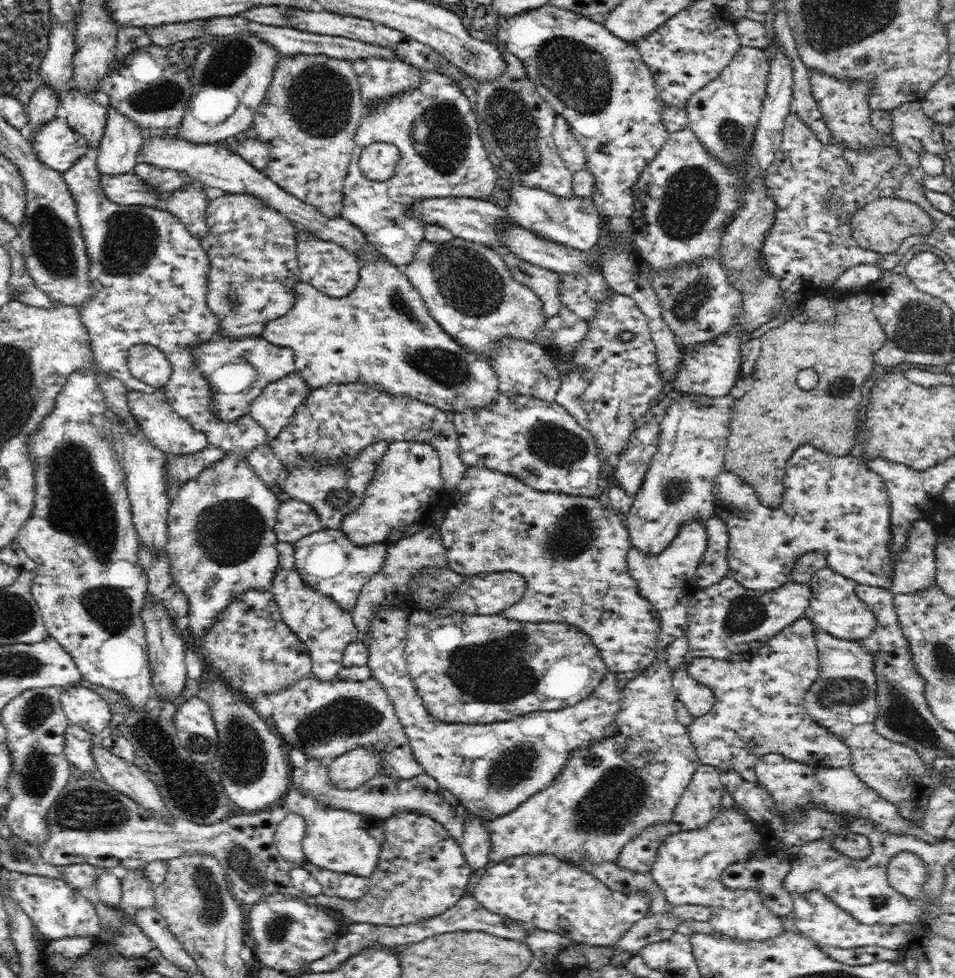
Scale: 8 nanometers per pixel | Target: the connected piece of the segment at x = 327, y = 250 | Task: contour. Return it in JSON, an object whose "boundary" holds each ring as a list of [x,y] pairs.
{"boundary":[[[299,229],[297,234],[297,260],[301,271],[301,280],[311,284],[321,293],[332,298],[342,298],[348,296],[356,288],[358,278],[360,278],[359,258],[352,255],[352,252],[342,246],[316,236],[305,234],[303,229]]]}

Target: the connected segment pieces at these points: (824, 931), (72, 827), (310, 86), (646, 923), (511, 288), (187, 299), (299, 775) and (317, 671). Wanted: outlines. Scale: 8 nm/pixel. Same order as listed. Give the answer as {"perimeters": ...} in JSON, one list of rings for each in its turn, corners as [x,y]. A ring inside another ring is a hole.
{"perimeters":[[[[817,890],[802,894],[791,893],[791,897],[793,898],[794,926],[816,944],[838,946],[844,949],[878,945],[892,950],[899,950],[908,945],[903,925],[864,924],[857,921],[849,912],[842,910],[829,896]]],[[[80,776],[78,780],[68,782],[60,796],[48,810],[48,838],[39,844],[42,858],[54,866],[67,867],[71,864],[92,864],[100,869],[109,869],[113,866],[122,866],[127,869],[144,868],[155,860],[178,858],[184,854],[210,854],[226,871],[232,896],[240,904],[256,904],[262,896],[268,894],[291,894],[308,900],[310,896],[297,889],[292,883],[289,872],[295,866],[286,860],[277,849],[275,832],[278,825],[289,813],[283,804],[268,808],[258,813],[229,816],[228,818],[207,825],[186,821],[184,818],[174,817],[172,822],[165,822],[161,818],[152,818],[150,813],[140,809],[136,801],[127,794],[116,791],[108,786],[103,779]]],[[[323,54],[281,56],[252,124],[258,141],[269,149],[264,173],[279,188],[314,206],[323,216],[340,217],[344,181],[363,106],[360,83],[349,60]]],[[[678,905],[670,908],[664,914],[648,913],[626,931],[615,948],[638,954],[644,946],[668,940],[678,932],[679,922],[697,920],[709,922],[712,909],[702,905]]],[[[453,237],[446,242],[436,244],[424,239],[418,245],[412,263],[404,266],[403,270],[440,327],[455,338],[460,346],[473,350],[479,356],[485,356],[490,363],[500,338],[519,338],[534,343],[547,322],[547,318],[542,313],[540,296],[514,280],[500,254],[478,242]]],[[[91,149],[80,157],[65,173],[64,180],[69,186],[76,202],[76,215],[81,225],[84,245],[88,252],[90,271],[88,281],[92,283],[92,294],[79,306],[82,323],[89,333],[90,346],[96,370],[122,381],[128,390],[152,393],[156,388],[138,380],[127,365],[128,349],[135,344],[152,344],[157,346],[172,363],[172,374],[161,387],[168,403],[194,429],[202,431],[208,439],[208,446],[221,448],[227,453],[234,453],[238,458],[247,458],[256,448],[269,442],[263,426],[250,415],[224,422],[218,420],[211,407],[212,391],[207,380],[195,365],[193,352],[203,342],[218,336],[220,322],[210,311],[206,303],[208,292],[208,271],[210,262],[208,254],[202,249],[199,238],[194,238],[178,217],[162,207],[144,205],[118,205],[104,195],[100,189],[100,171],[96,166],[97,153]]],[[[306,755],[305,765],[301,768],[290,766],[289,774],[292,774],[292,783],[306,795],[314,796],[325,807],[336,810],[350,810],[351,812],[374,815],[378,820],[390,818],[392,814],[402,811],[418,812],[426,814],[437,820],[446,828],[458,842],[463,838],[463,826],[466,811],[457,796],[448,789],[442,791],[438,781],[425,772],[419,774],[413,780],[398,780],[382,770],[362,786],[352,790],[336,788],[329,777],[329,762],[316,760]]],[[[278,541],[276,550],[279,564],[269,591],[278,603],[284,624],[308,647],[312,659],[312,675],[321,682],[332,681],[343,668],[344,649],[358,640],[359,632],[353,616],[347,610],[342,610],[333,598],[320,594],[302,580],[295,565],[293,543]]]]}

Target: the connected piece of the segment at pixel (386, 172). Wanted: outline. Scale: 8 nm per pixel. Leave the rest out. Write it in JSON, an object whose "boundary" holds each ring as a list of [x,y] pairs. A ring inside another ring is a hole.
{"boundary":[[[375,142],[367,146],[358,159],[361,173],[374,181],[392,178],[399,160],[399,148],[390,143]]]}

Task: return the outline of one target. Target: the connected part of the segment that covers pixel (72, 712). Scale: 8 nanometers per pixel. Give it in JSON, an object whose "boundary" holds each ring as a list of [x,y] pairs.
{"boundary":[[[69,687],[66,691],[62,691],[61,706],[63,712],[69,720],[69,724],[83,728],[90,735],[99,735],[106,726],[109,726],[111,720],[111,708],[104,698],[101,698],[96,692],[88,688]]]}

